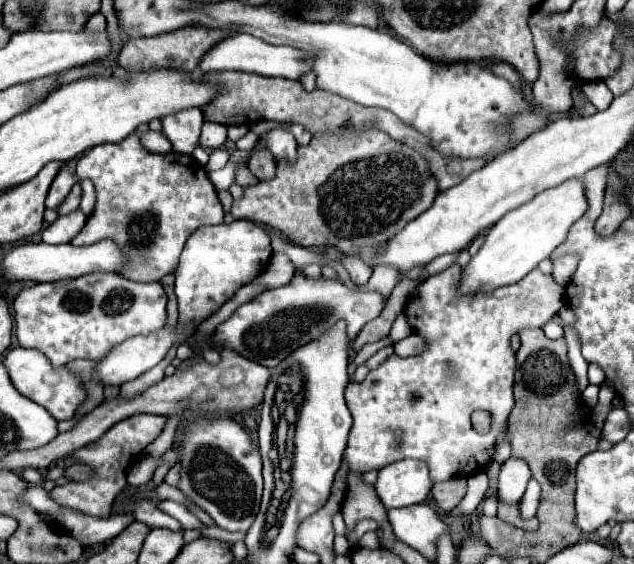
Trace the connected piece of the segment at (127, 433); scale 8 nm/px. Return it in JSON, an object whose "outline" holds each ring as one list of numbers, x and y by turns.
{"outline":[[137,414,131,416,123,422,117,422,113,428,109,428,97,442,79,448,73,458,79,464,91,464,95,468,95,476,87,482,69,482,63,486,55,486,55,490,51,492,51,496,61,504,61,506,69,506,73,510,85,512,89,516,99,516,99,518,107,518,111,512,111,504,115,500,115,496,125,488,127,480,125,480,125,470,131,464,131,460,135,456,139,456,147,444,151,444,165,428,167,416,157,416,157,414]]}

